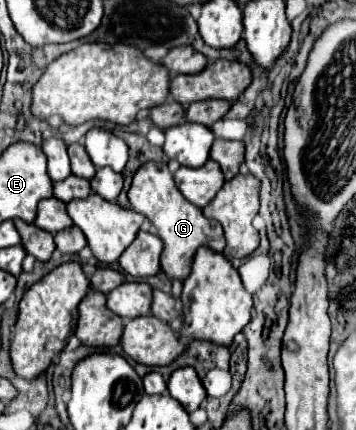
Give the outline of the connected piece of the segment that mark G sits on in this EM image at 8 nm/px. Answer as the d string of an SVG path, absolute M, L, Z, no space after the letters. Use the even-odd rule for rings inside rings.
M146 164L146 168L140 168L134 174L132 186L128 190L128 200L132 204L132 210L148 218L156 228L156 234L162 238L164 252L160 256L160 264L162 272L170 280L184 280L188 276L192 256L198 246L208 246L214 252L222 252L226 246L222 226L216 220L206 218L200 208L194 208L194 204L184 200L166 164Z

